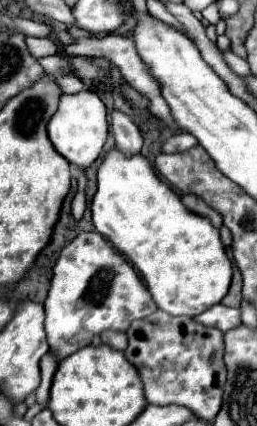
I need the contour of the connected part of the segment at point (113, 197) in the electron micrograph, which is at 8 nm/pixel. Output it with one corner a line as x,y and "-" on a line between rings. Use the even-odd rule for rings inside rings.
117,147
107,151
97,171
97,191
91,199
91,219
95,229
135,265
161,311
169,315
195,317
221,303
227,295
231,283
231,261
225,255
219,231
205,217
191,213
181,203
181,197
157,175
151,161
141,153
127,157

